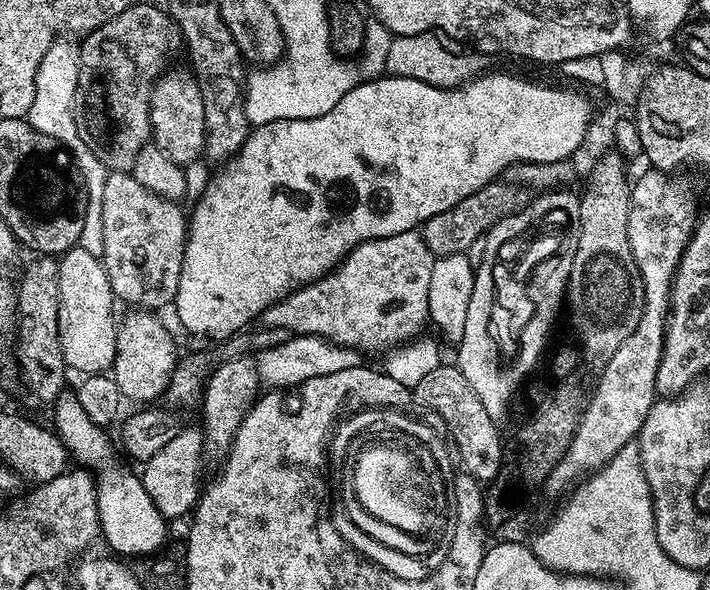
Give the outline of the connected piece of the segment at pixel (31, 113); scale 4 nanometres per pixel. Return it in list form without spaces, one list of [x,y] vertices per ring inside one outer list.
[[[46,58],[40,64],[40,73],[36,76],[34,102],[30,106],[26,119],[29,124],[34,126],[34,130],[54,138],[63,151],[65,148],[72,155],[72,160],[76,163],[76,168],[80,171],[80,176],[84,179],[85,186],[88,187],[88,192],[86,191],[84,225],[82,226],[79,247],[85,248],[90,254],[101,257],[103,254],[102,198],[106,169],[104,163],[92,153],[90,146],[86,146],[86,142],[82,142],[82,138],[78,134],[78,126],[76,125],[77,113],[74,111],[74,101],[78,96],[76,82],[77,61],[75,59],[52,59]]]

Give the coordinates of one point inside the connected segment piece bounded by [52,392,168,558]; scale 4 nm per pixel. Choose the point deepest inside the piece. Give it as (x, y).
(131, 525)

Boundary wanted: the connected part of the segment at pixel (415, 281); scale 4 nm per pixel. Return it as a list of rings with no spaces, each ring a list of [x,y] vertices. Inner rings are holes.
[[[416,230],[377,240],[366,240],[327,276],[307,284],[297,292],[291,292],[277,304],[270,305],[262,317],[263,327],[285,327],[297,336],[317,336],[343,348],[354,348],[361,354],[380,351],[383,353],[425,331],[429,323],[430,270],[434,270],[435,261],[436,257],[426,246],[423,235]]]

